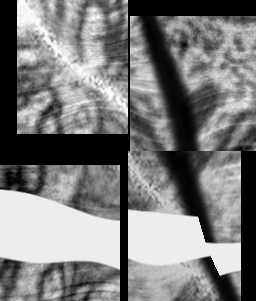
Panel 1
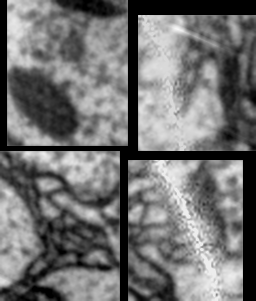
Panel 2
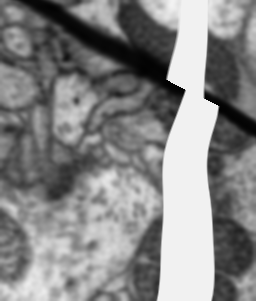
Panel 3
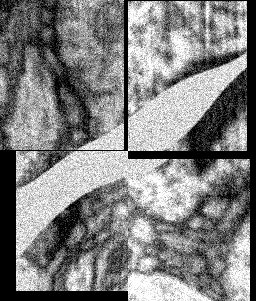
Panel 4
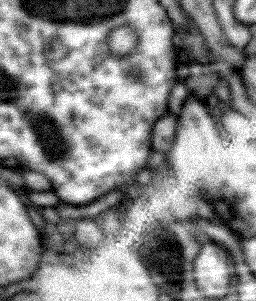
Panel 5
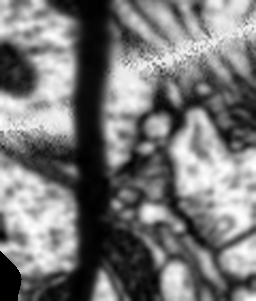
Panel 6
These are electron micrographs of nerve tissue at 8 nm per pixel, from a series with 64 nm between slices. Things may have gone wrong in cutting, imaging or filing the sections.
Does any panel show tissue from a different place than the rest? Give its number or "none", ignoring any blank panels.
3

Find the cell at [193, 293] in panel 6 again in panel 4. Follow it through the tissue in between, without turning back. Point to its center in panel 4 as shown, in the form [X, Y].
[79, 278]

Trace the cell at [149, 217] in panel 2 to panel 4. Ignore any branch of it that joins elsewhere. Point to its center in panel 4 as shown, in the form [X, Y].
[94, 224]

